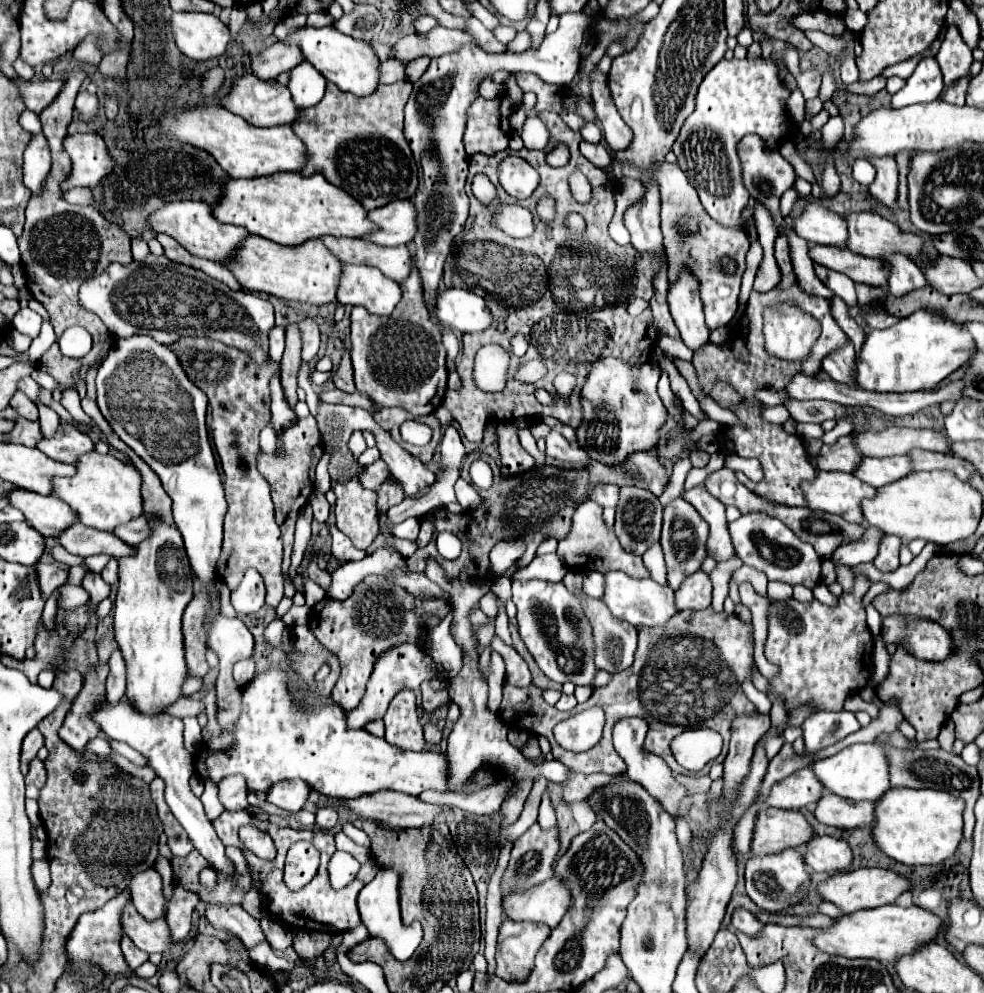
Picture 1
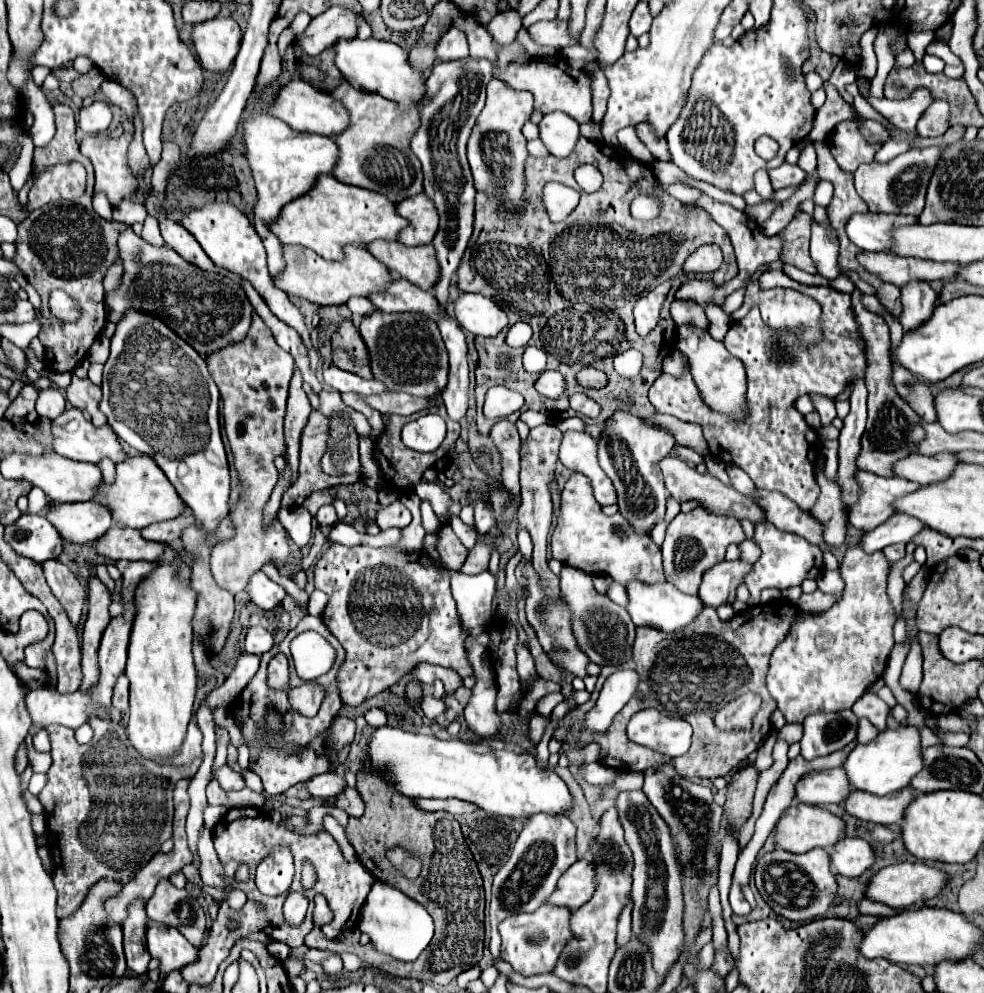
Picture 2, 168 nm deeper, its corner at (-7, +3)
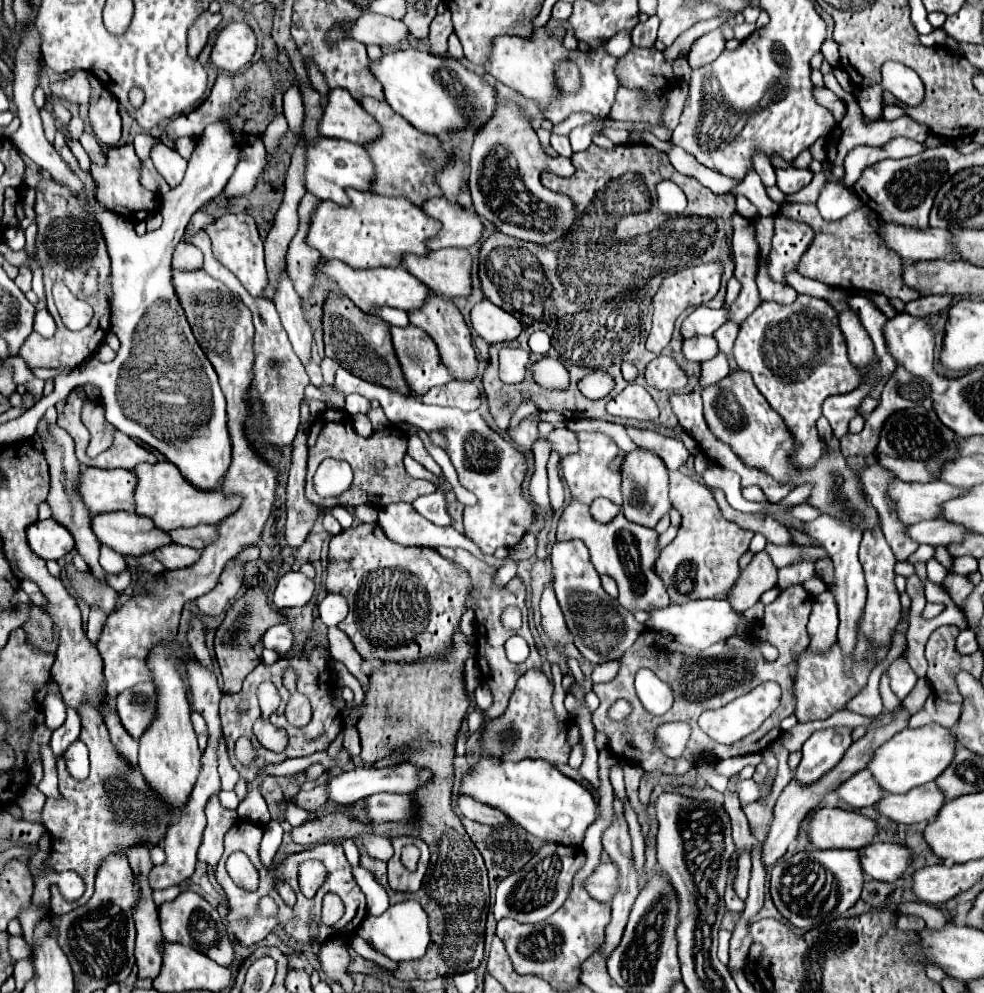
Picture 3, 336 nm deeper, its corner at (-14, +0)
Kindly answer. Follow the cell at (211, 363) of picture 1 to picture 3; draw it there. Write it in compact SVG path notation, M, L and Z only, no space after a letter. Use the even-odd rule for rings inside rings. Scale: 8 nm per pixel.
M199 231L193 237L193 245L199 247L205 255L205 263L203 269L219 279L221 283L225 283L235 295L241 297L241 301L251 309L253 325L255 328L253 353L255 353L255 363L253 363L253 381L251 381L251 389L255 389L261 395L261 403L263 403L263 415L259 421L259 435L263 439L265 445L277 447L279 451L283 451L285 447L289 447L293 443L293 437L297 433L299 427L299 405L303 399L303 391L309 385L309 377L303 369L303 363L299 361L299 357L295 357L295 351L291 349L289 337L279 321L279 315L275 311L275 305L267 299L255 299L247 293L247 289L239 283L239 279L225 269L211 253L211 241L205 235L205 231Z

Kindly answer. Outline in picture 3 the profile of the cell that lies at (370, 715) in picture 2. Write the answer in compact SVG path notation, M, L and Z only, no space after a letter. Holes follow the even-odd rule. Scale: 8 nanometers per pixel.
M329 627L329 651L331 651L331 657L335 661L341 661L349 669L349 673L359 679L361 689L367 695L369 693L369 683L365 683L365 681L369 681L369 675L361 669L363 659L355 651L351 639L343 631L339 631L337 627Z

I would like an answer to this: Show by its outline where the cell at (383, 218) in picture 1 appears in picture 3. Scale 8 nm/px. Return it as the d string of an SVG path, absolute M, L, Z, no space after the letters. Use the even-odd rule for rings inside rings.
M445 197L427 199L421 209L443 225L441 231L427 241L427 249L435 251L441 247L469 247L481 239L483 225L479 217L457 205L451 205Z

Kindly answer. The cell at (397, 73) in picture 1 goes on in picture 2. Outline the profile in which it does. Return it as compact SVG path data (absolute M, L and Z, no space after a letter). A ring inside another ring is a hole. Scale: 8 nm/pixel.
M434 42L432 48L430 48L430 46L414 46L414 48L410 50L410 62L412 62L414 66L418 66L420 70L430 68L430 66L434 64L434 60L436 60L436 44L438 44L438 42Z

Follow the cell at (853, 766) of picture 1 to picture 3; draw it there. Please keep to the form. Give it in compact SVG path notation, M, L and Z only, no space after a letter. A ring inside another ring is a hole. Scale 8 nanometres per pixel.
M929 723L919 729L907 727L875 751L867 769L885 793L907 793L913 787L935 781L935 777L951 763L955 747L957 743L951 739L949 731L937 723Z

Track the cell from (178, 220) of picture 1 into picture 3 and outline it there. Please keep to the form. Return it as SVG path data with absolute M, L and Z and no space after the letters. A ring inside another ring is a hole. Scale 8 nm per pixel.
M227 213L219 217L217 221L209 223L205 227L205 233L209 235L213 243L213 255L221 265L225 265L235 277L243 283L243 287L253 297L263 297L267 287L267 269L265 269L265 253L263 253L263 241L259 237L257 225L251 215L247 213Z

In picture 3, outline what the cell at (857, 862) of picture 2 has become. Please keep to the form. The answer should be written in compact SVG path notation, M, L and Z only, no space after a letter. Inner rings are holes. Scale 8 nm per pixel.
M881 841L869 843L859 851L859 855L861 855L863 873L877 881L899 879L911 861L911 849Z

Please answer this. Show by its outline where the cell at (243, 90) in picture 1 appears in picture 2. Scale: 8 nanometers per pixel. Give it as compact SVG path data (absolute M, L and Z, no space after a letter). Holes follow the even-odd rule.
M292 80L288 86L280 88L278 96L270 102L270 114L284 120L288 126L300 132L312 132L322 136L336 136L350 124L350 112L332 94L316 90L304 80Z

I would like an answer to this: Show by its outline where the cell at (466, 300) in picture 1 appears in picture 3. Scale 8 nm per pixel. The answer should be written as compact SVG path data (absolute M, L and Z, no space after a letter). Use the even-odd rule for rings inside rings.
M483 299L471 309L471 327L487 343L511 341L517 339L521 333L519 319L493 305L489 299Z

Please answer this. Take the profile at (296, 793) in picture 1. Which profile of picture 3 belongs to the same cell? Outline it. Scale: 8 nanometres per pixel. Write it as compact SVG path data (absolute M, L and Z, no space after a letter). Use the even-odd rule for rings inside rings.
M403 763L399 767L385 767L385 769L367 769L367 767L355 767L351 771L339 773L329 779L327 783L327 799L339 803L339 805L353 805L361 801L367 795L389 791L389 793L411 793L415 791L421 783L431 781L431 773L427 769L417 769L409 763Z

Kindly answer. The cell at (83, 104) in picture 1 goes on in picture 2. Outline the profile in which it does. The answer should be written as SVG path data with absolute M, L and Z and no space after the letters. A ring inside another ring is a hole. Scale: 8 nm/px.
M96 100L88 108L80 110L78 128L86 134L96 134L96 132L106 130L110 126L110 120L112 120L112 114L110 114L108 104Z

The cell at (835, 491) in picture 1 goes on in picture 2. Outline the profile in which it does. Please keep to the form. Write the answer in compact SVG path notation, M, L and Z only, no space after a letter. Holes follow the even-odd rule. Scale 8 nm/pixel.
M864 470L856 474L856 480L860 482L860 498L850 510L850 524L858 530L872 530L880 526L894 514L892 506L896 498L920 488L920 484L904 478L884 478Z

